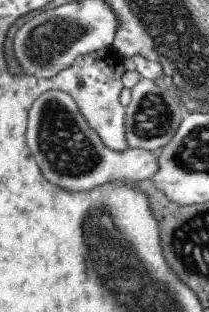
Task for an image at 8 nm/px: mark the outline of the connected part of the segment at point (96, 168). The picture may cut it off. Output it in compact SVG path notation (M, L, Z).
M60 90L40 94L31 105L26 128L26 142L47 181L66 191L86 191L111 181L144 181L159 171L158 154L128 148L115 151L105 146L78 109L75 99Z

